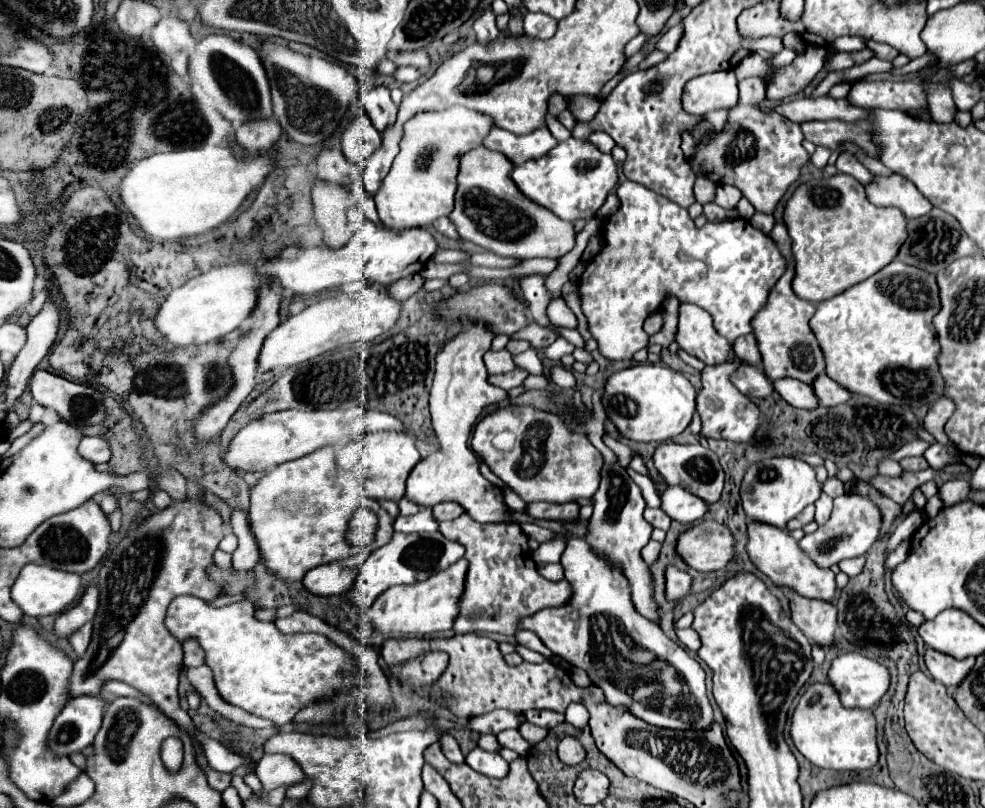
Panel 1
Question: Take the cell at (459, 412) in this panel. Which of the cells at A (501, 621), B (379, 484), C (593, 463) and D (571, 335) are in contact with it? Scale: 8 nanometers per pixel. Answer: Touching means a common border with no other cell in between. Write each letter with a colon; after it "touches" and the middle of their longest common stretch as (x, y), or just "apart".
A: touches (488, 523)
B: touches (409, 474)
C: touches (472, 449)
D: apart

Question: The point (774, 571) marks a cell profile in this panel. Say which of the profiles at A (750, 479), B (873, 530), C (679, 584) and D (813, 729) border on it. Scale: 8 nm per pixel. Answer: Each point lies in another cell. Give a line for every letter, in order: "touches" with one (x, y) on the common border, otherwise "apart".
A: touches (768, 524)
B: touches (810, 557)
C: apart
D: apart

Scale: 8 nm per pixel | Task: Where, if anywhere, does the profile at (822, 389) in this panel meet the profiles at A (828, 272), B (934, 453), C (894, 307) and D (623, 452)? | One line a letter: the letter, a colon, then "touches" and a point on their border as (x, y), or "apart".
A: apart
B: apart
C: touches (837, 382)
D: apart

